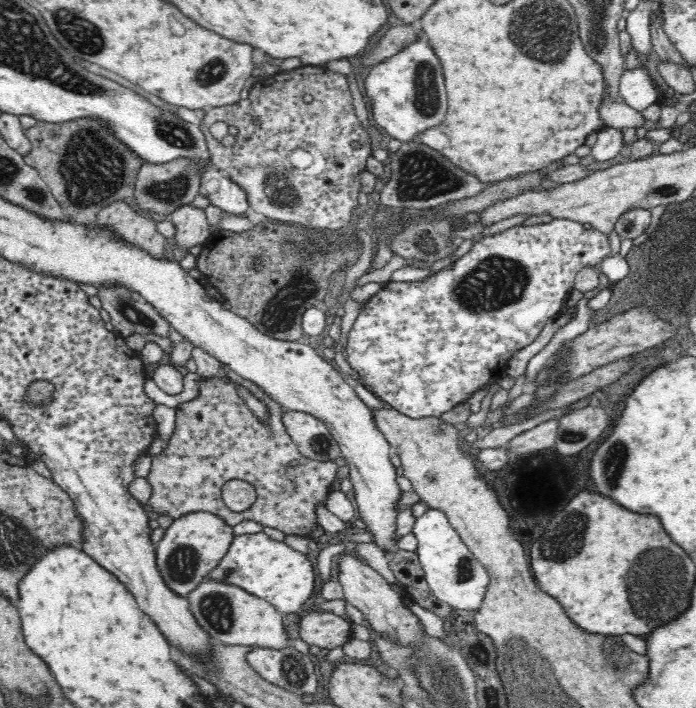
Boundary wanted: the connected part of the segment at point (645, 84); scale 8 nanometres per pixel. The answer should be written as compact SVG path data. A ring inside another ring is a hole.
M639 66L624 70L620 86L622 97L635 111L642 111L657 100L658 93L651 77Z

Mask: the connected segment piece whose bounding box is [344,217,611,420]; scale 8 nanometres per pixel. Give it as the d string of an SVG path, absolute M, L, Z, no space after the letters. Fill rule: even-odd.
M556 217L548 223L532 224L532 226L516 225L507 229L504 232L478 239L470 247L470 252L466 252L458 262L449 264L444 270L436 272L434 276L428 276L424 282L392 282L392 284L387 282L374 296L362 304L359 315L348 332L348 342L346 342L344 351L350 366L362 376L362 380L370 386L371 392L381 399L384 405L418 420L418 418L432 418L432 416L440 417L454 406L467 401L473 392L485 384L498 380L506 370L510 357L514 356L517 350L534 342L544 326L565 311L566 298L568 298L568 292L574 288L575 276L578 272L584 268L592 268L592 266L597 268L601 260L611 254L607 234L599 232L592 226L584 228L582 221L570 220L568 217Z

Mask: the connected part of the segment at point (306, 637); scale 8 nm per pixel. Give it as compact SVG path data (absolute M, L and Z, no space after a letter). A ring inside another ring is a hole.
M306 611L299 620L299 636L310 646L332 650L343 646L352 633L350 624L335 614Z

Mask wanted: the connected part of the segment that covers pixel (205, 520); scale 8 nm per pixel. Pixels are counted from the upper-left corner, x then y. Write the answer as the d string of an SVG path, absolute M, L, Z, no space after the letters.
M192 512L175 519L155 549L155 563L163 583L176 596L187 597L206 581L210 570L216 568L226 554L233 536L232 527L209 512Z

